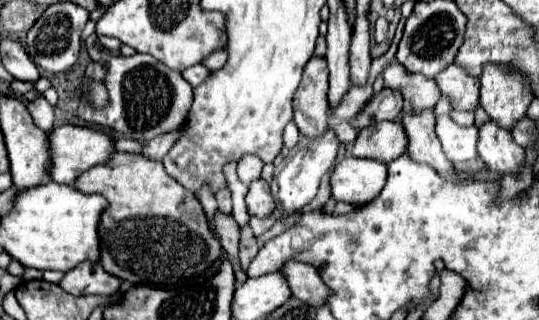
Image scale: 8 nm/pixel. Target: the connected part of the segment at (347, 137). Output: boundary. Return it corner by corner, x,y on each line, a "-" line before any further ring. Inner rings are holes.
341,123
341,125
335,129
335,133
337,133
339,141
343,141
347,147
351,147
351,145
353,145
355,135
353,135
353,129
349,129
349,123

